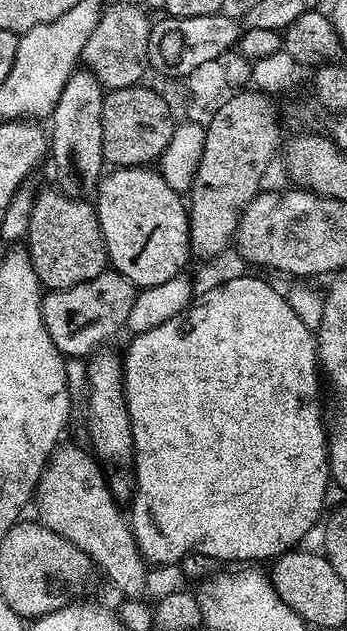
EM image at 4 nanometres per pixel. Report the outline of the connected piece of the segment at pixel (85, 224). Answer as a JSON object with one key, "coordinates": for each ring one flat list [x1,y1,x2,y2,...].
{"coordinates":[[40,190,35,196,25,246,40,284,47,291,64,291,108,270,109,260,94,206,86,198,52,190]]}

